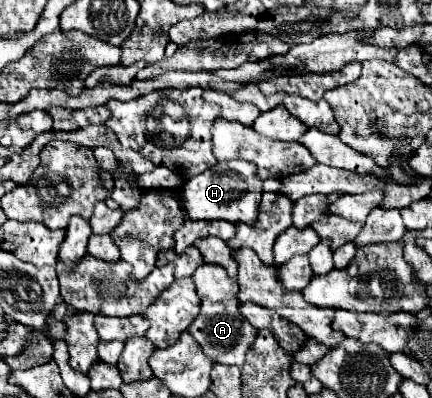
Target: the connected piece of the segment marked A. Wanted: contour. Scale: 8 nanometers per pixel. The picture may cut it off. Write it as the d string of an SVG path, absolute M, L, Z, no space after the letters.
M206 263L200 265L192 277L194 277L196 293L202 301L202 307L200 307L200 315L194 319L194 323L188 329L190 335L198 341L198 345L202 345L206 355L216 363L242 367L250 341L256 337L258 331L240 315L240 309L238 309L240 303L236 299L238 295L236 281L232 281L226 275L226 271L222 271L222 267L206 265Z

